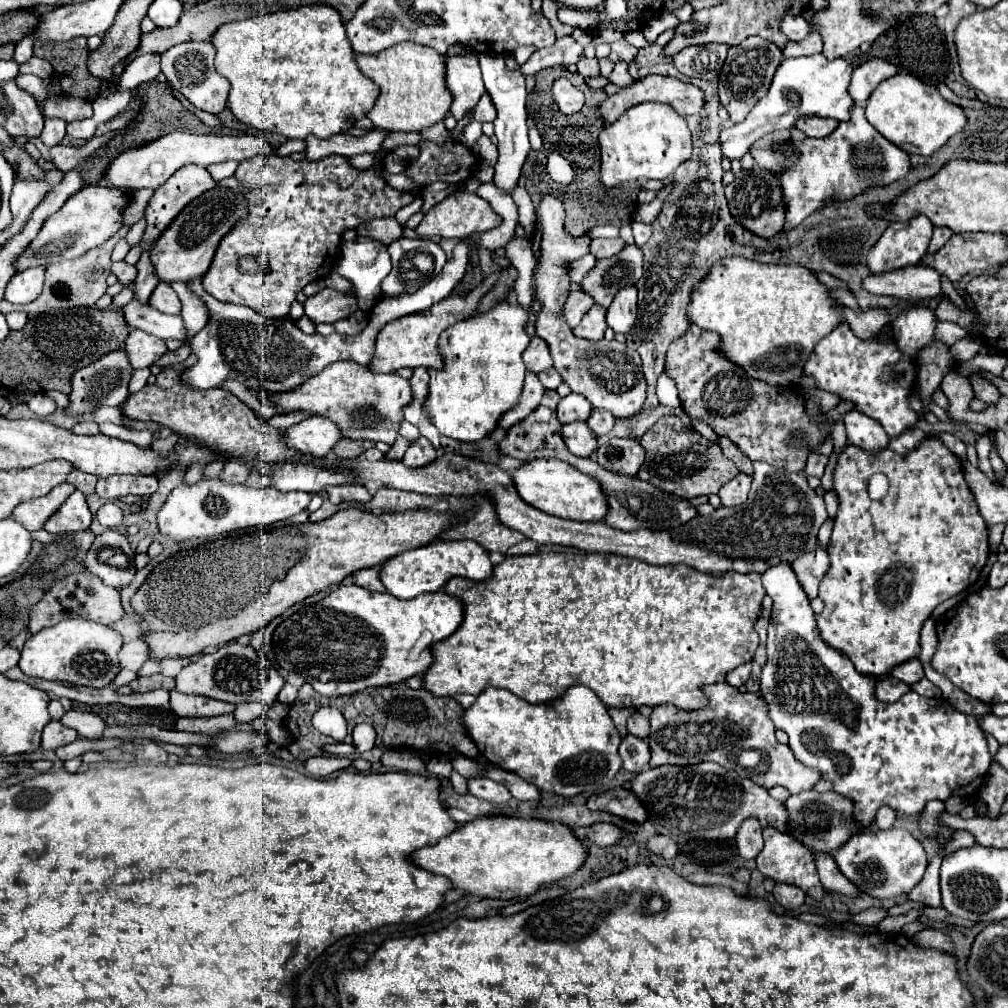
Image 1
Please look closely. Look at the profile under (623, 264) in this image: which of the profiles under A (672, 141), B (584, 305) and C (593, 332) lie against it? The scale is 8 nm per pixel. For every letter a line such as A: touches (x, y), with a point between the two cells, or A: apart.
A: apart
B: touches (589, 295)
C: touches (601, 305)

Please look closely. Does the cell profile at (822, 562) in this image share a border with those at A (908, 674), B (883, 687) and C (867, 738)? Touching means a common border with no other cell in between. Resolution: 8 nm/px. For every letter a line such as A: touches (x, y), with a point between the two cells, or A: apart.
A: apart
B: apart
C: touches (799, 581)

